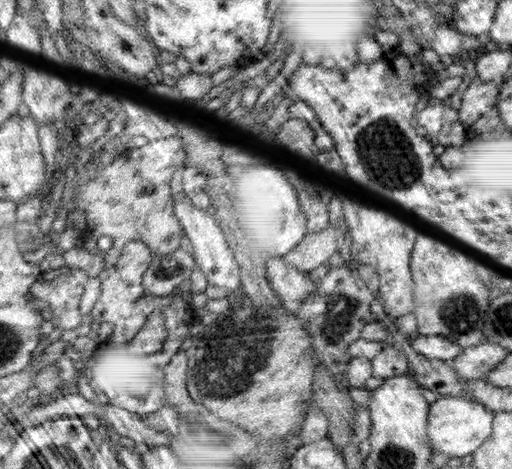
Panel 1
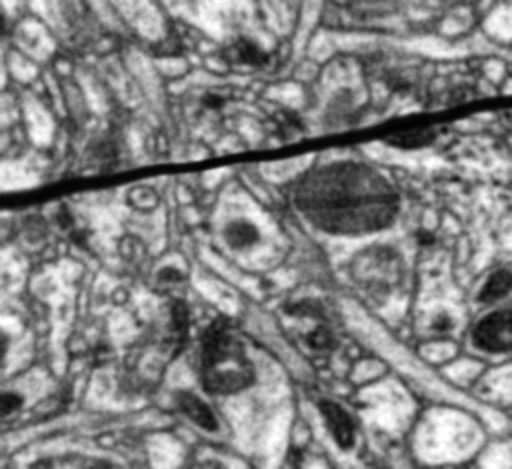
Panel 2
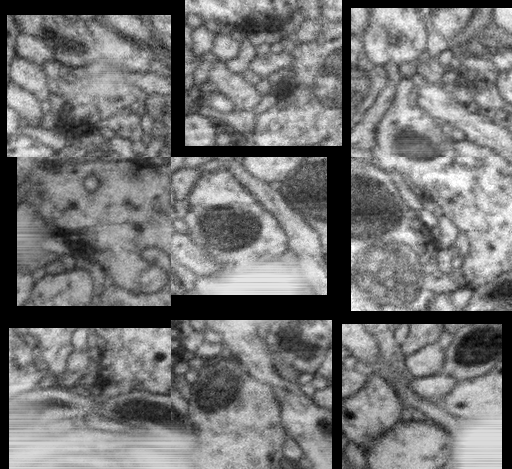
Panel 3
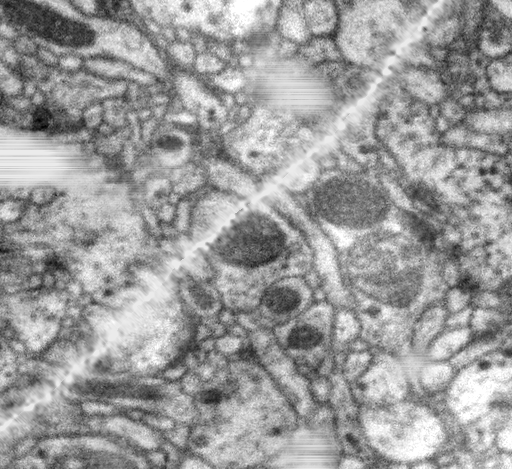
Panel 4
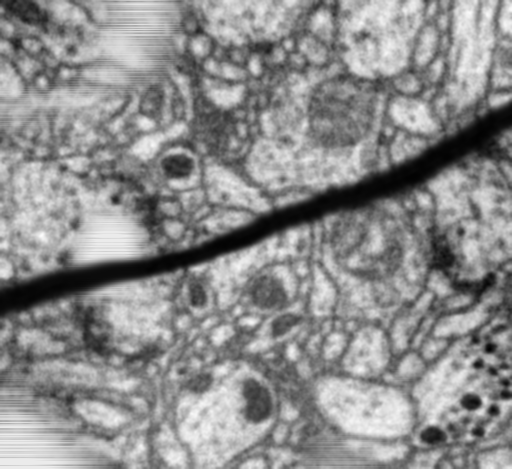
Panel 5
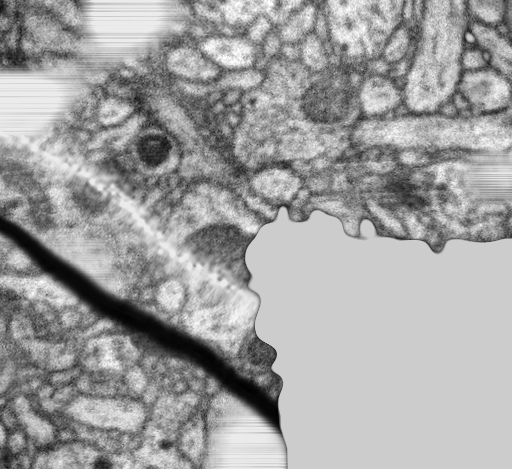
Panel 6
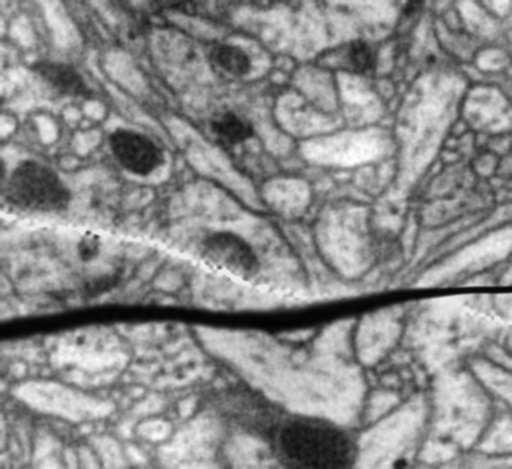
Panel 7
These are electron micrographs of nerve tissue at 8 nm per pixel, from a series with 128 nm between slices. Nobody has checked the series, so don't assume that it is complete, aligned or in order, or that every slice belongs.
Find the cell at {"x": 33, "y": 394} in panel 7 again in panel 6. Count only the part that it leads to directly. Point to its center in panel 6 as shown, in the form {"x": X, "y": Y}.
{"x": 121, "y": 414}

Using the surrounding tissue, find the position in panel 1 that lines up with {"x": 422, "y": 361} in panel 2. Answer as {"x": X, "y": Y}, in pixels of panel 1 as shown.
{"x": 429, "y": 352}

